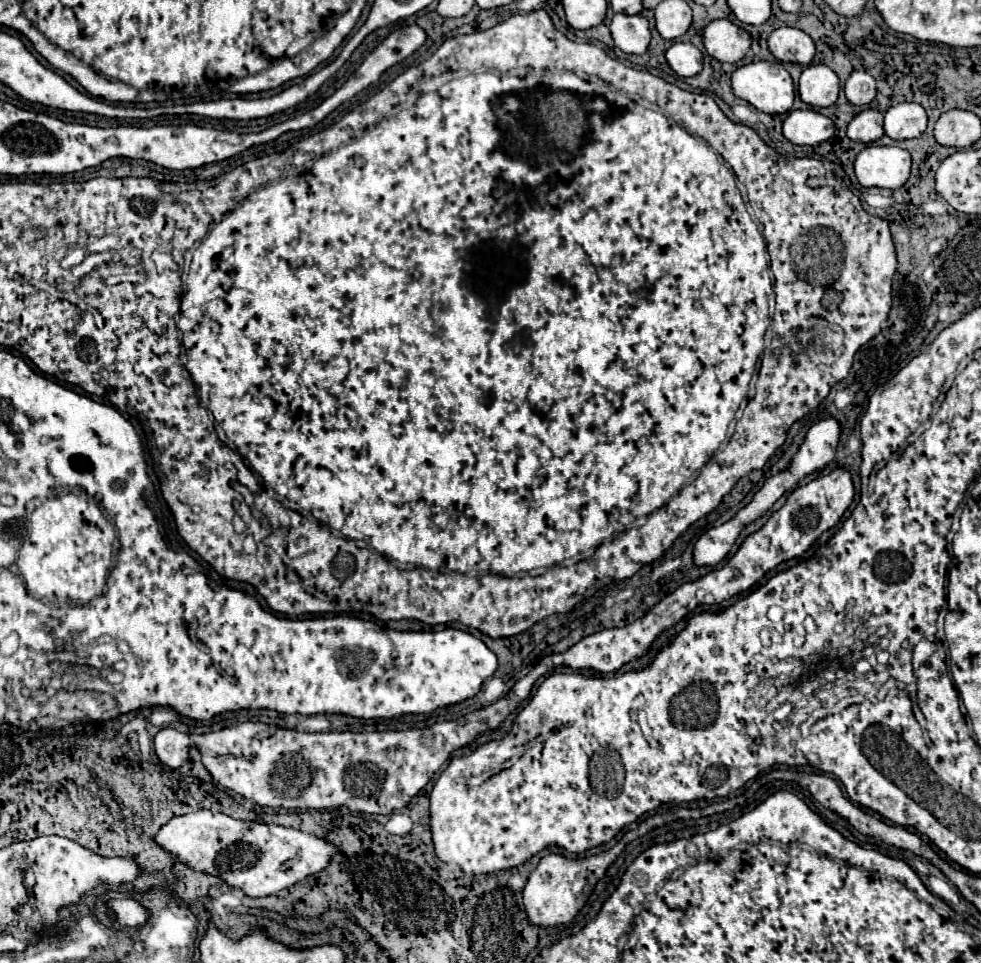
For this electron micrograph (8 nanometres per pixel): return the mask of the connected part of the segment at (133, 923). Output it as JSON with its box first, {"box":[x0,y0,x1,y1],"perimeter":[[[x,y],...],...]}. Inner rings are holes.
{"box":[110,898,148,928],"perimeter":[[[124,898],[124,900],[110,900],[110,910],[114,912],[116,920],[124,928],[138,928],[148,920],[146,908],[142,908],[136,900]]]}

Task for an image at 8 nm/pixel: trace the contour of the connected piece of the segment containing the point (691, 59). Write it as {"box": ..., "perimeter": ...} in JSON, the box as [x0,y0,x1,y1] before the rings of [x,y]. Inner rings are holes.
{"box":[666,42,702,76],"perimeter":[[[676,42],[666,50],[666,60],[678,76],[696,76],[702,70],[702,52],[692,42]]]}

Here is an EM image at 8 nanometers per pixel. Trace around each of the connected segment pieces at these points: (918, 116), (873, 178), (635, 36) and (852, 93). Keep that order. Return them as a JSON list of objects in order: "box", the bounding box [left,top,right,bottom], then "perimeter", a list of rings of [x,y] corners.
[{"box":[884,102,926,140],"perimeter":[[[916,102],[894,104],[884,114],[884,132],[892,140],[918,138],[926,130],[926,112]]]},{"box":[854,146,910,190],"perimeter":[[[866,146],[858,154],[854,170],[862,186],[896,190],[910,176],[910,152],[898,146]]]},{"box":[612,14,650,54],"perimeter":[[[614,14],[612,18],[612,38],[614,44],[626,54],[644,54],[650,44],[650,24],[644,16]]]},{"box":[844,70,876,106],"perimeter":[[[862,70],[852,72],[850,78],[846,80],[844,92],[852,104],[856,104],[856,106],[868,104],[876,96],[876,80],[868,72],[862,72]]]}]

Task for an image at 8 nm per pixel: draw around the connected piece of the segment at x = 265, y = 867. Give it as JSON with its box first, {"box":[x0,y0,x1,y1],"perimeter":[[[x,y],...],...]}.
{"box":[154,810,338,898],"perimeter":[[[198,810],[172,818],[158,830],[154,842],[194,872],[218,876],[228,886],[240,888],[246,896],[254,898],[270,896],[310,874],[320,872],[338,852],[334,844],[302,830],[234,820],[226,814],[214,814],[210,810]]]}

